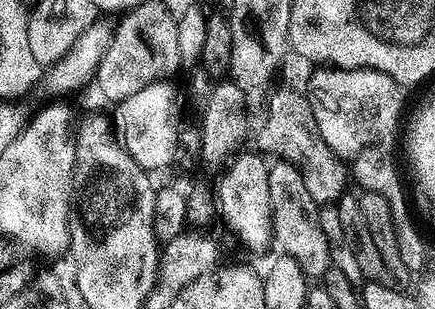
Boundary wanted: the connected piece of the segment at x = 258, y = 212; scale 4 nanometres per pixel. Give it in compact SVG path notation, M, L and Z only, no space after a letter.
M239 152L221 170L222 178L218 181L218 189L216 188L217 216L220 221L222 217L223 223L238 236L239 243L254 253L262 253L266 248L271 248L274 240L272 195L268 195L270 165L265 161L267 158L261 152L258 153Z

